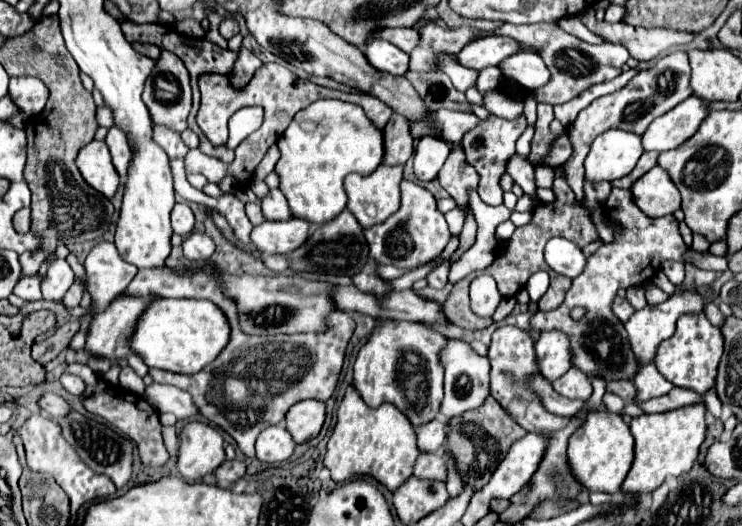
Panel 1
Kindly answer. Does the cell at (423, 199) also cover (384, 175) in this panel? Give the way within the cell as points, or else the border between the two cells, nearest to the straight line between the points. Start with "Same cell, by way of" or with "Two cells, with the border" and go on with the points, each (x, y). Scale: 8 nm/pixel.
Two cells, with the border (364, 231), (377, 224), (381, 224), (381, 222), (385, 222), (389, 216), (392, 216), (399, 210), (400, 183), (404, 179)

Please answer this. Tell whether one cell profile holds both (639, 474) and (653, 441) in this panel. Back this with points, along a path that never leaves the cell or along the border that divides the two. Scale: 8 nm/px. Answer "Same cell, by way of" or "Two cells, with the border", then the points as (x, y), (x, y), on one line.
Same cell, by way of (652, 470)

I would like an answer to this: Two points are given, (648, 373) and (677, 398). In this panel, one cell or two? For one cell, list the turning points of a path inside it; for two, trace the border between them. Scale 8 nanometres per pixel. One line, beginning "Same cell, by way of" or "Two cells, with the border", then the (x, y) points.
Two cells, with the border (638, 404), (651, 401), (651, 398), (664, 396), (665, 394), (668, 394), (674, 387)

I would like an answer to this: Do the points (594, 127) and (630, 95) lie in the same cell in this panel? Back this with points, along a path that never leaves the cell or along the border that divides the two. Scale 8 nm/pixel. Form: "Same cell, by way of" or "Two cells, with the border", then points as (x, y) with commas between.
Same cell, by way of (612, 109)

